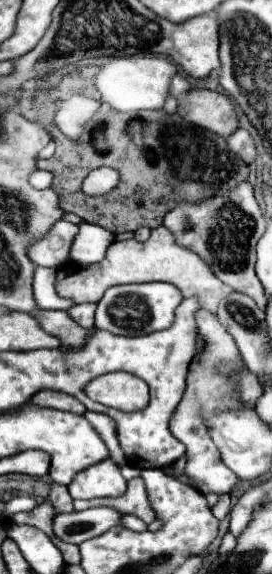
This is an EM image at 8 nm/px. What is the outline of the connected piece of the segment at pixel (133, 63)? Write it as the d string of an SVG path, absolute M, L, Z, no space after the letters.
M113 58L107 62L95 78L95 86L101 92L103 102L111 104L119 112L129 110L163 110L167 96L171 94L171 78L177 74L177 68L167 58Z

